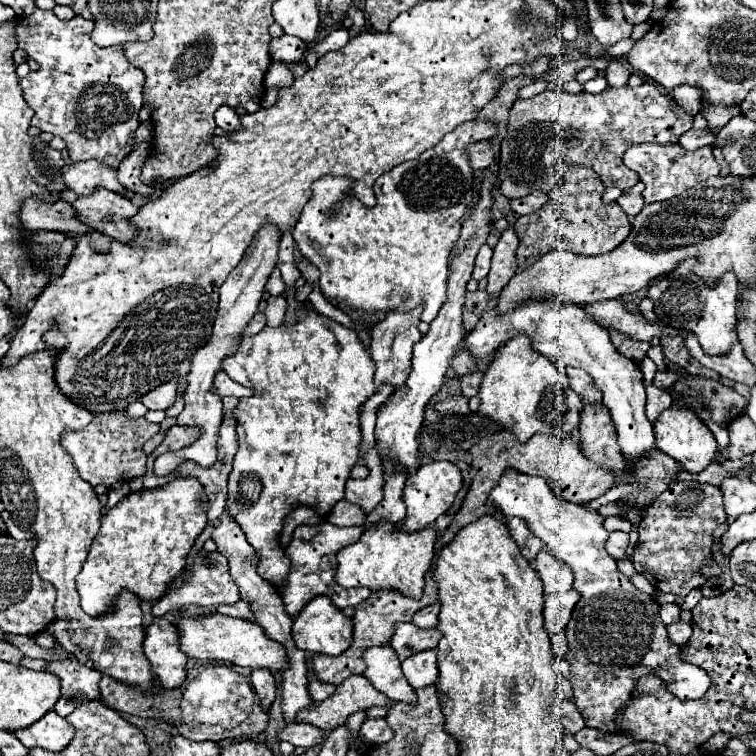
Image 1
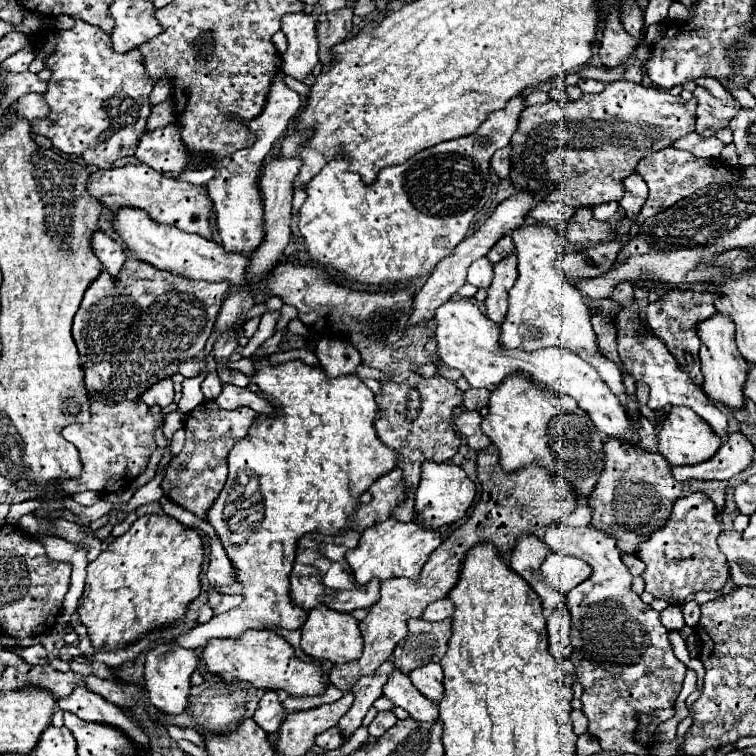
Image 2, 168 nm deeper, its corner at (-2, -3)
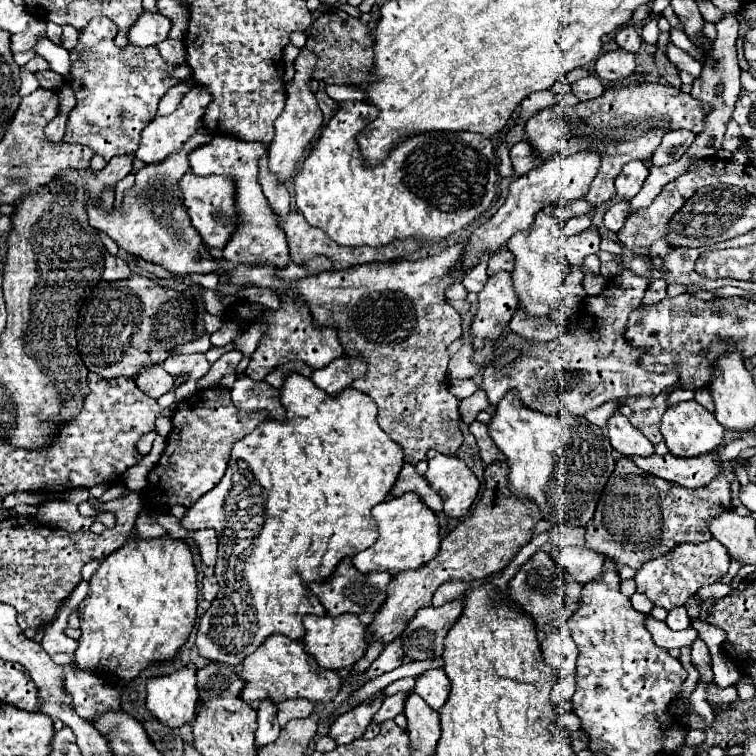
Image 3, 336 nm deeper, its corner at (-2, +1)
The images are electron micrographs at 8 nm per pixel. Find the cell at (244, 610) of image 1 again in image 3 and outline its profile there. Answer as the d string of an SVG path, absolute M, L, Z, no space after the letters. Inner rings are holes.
M210 576L210 578L204 578L202 580L202 594L204 594L204 600L206 602L212 602L214 598L216 598L216 594L218 594L218 582L216 582L216 578L214 576Z

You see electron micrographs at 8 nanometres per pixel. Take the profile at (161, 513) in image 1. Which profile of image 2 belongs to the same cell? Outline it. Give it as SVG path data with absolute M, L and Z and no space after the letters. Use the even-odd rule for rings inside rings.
M140 516L124 536L112 540L108 548L86 568L88 578L78 604L78 620L86 626L92 646L98 650L126 648L128 644L142 640L158 628L166 628L178 620L184 620L188 604L200 594L198 574L202 558L204 548L198 530L186 528L170 516Z

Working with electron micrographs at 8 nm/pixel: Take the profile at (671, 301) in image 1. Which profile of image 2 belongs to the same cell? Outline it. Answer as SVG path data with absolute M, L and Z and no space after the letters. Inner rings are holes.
M714 314L712 318L704 320L698 324L698 336L702 340L700 348L700 370L704 374L704 384L702 390L714 400L724 404L730 410L744 408L744 392L742 384L746 384L746 376L750 370L750 364L742 360L742 354L738 352L734 344L734 324L728 316Z

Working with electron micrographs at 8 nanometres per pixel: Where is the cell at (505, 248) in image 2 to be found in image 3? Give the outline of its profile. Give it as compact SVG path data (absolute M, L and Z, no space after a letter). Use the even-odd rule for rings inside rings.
M500 248L498 252L490 254L490 258L488 258L488 274L490 276L500 270L512 272L512 268L514 268L514 254L508 248Z

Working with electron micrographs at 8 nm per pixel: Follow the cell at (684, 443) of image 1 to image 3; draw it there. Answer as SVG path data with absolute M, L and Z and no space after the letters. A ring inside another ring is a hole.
M688 400L688 402L680 402L680 404L670 406L662 416L660 432L664 436L668 450L680 458L702 456L706 452L716 450L724 442L724 428L718 424L714 414L710 414L706 408L702 408L696 400Z

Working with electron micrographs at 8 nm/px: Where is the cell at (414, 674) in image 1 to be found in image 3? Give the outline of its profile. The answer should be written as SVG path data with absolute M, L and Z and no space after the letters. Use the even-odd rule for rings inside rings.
M430 668L424 674L416 676L414 692L420 694L434 710L440 710L448 698L450 680L442 668Z

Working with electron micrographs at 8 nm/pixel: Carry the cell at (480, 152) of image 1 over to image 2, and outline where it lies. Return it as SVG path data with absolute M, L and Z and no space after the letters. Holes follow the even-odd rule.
M506 146L502 150L496 150L492 160L490 160L490 166L494 168L494 172L500 178L508 178L508 174L510 174L510 146Z

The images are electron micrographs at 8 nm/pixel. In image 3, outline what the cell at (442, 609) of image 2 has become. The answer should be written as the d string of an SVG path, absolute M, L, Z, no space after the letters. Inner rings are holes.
M452 582L452 584L442 584L432 598L432 606L444 606L456 598L462 596L462 592L466 592L470 584L468 582Z

